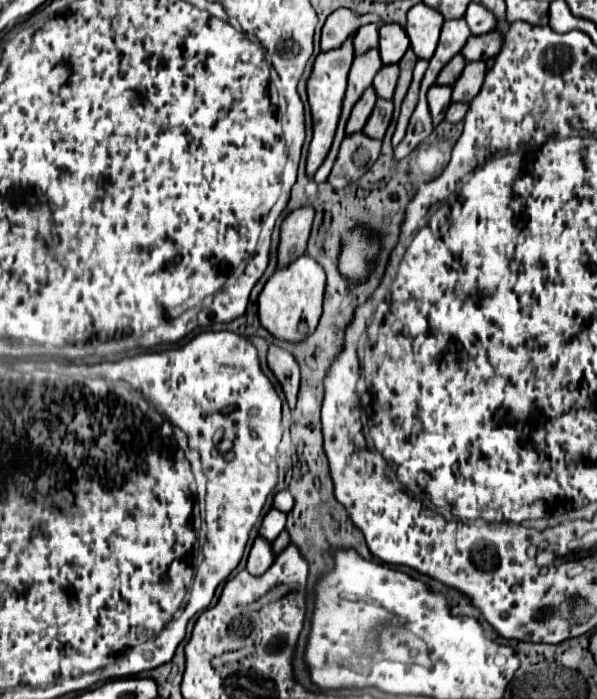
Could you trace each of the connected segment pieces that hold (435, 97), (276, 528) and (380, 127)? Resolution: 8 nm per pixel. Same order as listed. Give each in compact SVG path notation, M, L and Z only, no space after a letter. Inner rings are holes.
M433 85L427 93L427 101L429 101L433 125L437 127L445 119L445 111L451 105L451 87L449 85Z
M271 509L265 517L263 517L263 523L261 523L261 537L265 537L267 541L275 541L277 535L285 529L285 521L287 521L287 513L279 511L279 509Z
M377 101L367 125L363 127L363 133L367 133L367 137L371 139L383 139L391 115L393 115L393 101Z

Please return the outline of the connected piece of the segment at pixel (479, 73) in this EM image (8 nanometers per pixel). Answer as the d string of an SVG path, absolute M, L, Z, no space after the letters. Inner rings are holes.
M473 61L467 63L461 77L453 85L453 101L455 103L469 103L477 93L481 91L483 79L485 79L485 63L483 61Z

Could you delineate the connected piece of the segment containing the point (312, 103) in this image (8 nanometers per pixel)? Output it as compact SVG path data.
M347 41L347 43L349 45L343 45L335 51L319 53L315 59L315 65L313 65L313 73L307 81L309 107L311 107L311 117L313 117L313 139L311 139L309 153L307 153L307 177L309 179L315 175L315 171L325 161L325 157L331 149L333 137L335 137L335 129L337 129L337 121L341 115L345 89L347 89L347 75L349 75L351 61L353 61L353 43L351 41Z

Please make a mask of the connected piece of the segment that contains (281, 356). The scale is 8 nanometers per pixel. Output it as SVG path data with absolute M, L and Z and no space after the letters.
M271 345L267 353L267 363L271 371L275 373L275 377L279 379L279 383L283 385L287 403L293 409L297 403L297 391L299 391L299 381L301 381L301 369L299 369L297 359L287 349Z

